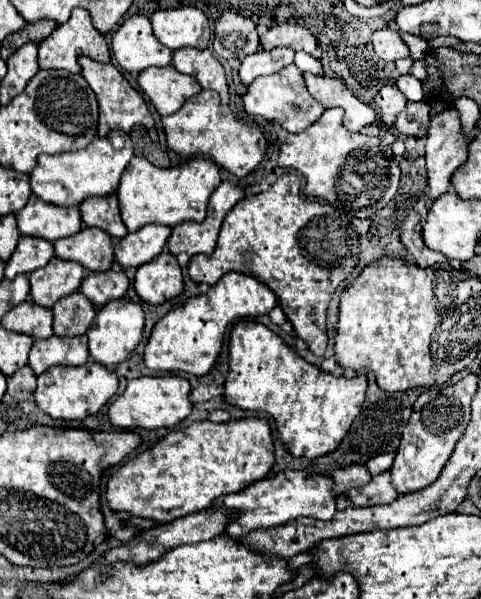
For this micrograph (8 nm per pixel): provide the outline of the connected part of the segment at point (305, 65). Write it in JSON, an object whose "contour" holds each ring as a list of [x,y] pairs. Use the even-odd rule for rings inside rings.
{"contour":[[[302,51],[296,53],[294,65],[296,65],[302,73],[306,73],[306,71],[310,71],[310,73],[322,73],[322,65],[320,65],[320,61],[314,59],[314,57],[308,55],[308,53],[302,53]]]}

